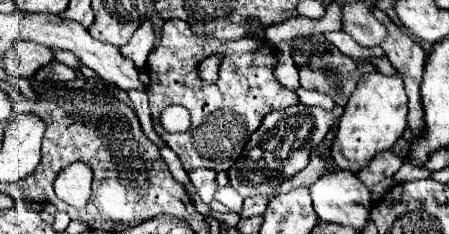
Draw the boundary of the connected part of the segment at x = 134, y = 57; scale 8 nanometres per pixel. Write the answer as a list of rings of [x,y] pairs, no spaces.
[[[145,20],[145,24],[141,24],[141,28],[137,28],[137,32],[131,36],[131,40],[121,46],[121,54],[125,58],[129,58],[139,70],[145,66],[149,52],[153,50],[155,38],[153,38],[153,26],[149,20]]]

